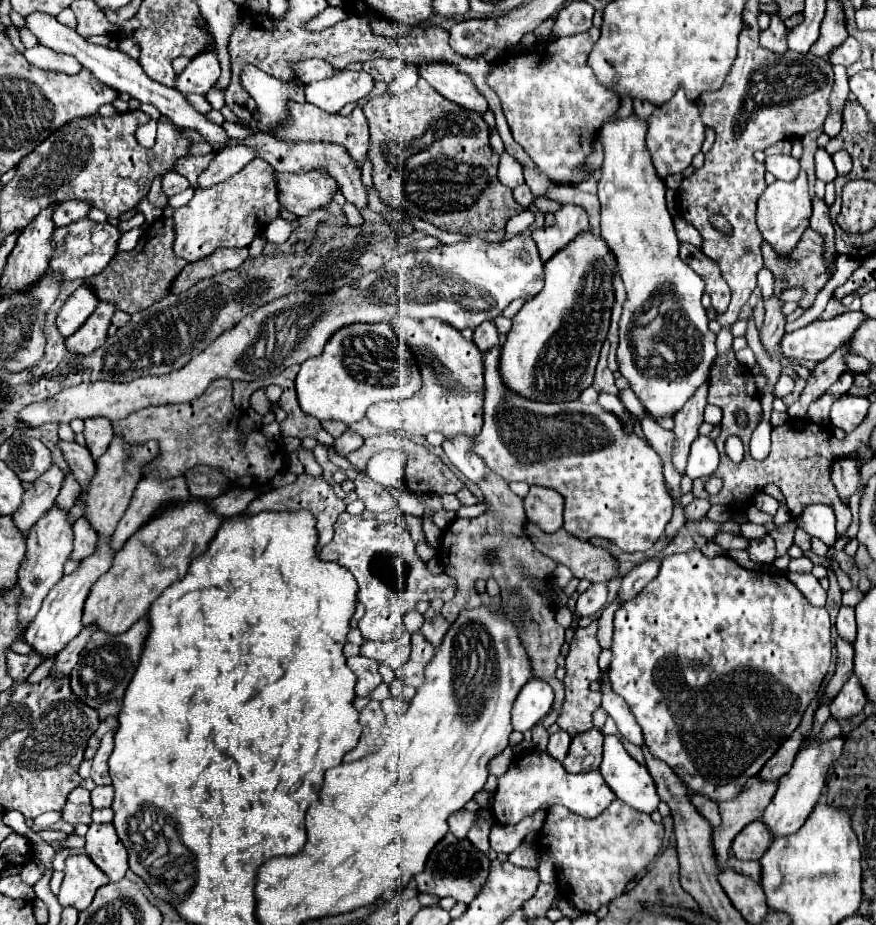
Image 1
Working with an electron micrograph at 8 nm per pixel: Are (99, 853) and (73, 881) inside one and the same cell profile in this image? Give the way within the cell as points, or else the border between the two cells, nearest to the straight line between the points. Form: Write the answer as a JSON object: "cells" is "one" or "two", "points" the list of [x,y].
{"cells":"two","points":[[87,855],[90,857],[90,860],[101,870],[101,873],[104,873],[108,877],[109,883]]}

